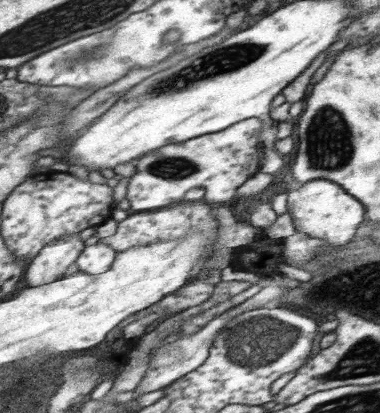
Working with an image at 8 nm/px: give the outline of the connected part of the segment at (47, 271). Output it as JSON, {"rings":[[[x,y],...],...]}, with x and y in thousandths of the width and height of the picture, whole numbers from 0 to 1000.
{"rings":[[[208,567],[174,569],[126,588],[71,642],[66,666],[74,690],[105,695],[168,673],[184,642],[203,637],[226,598]]]}

